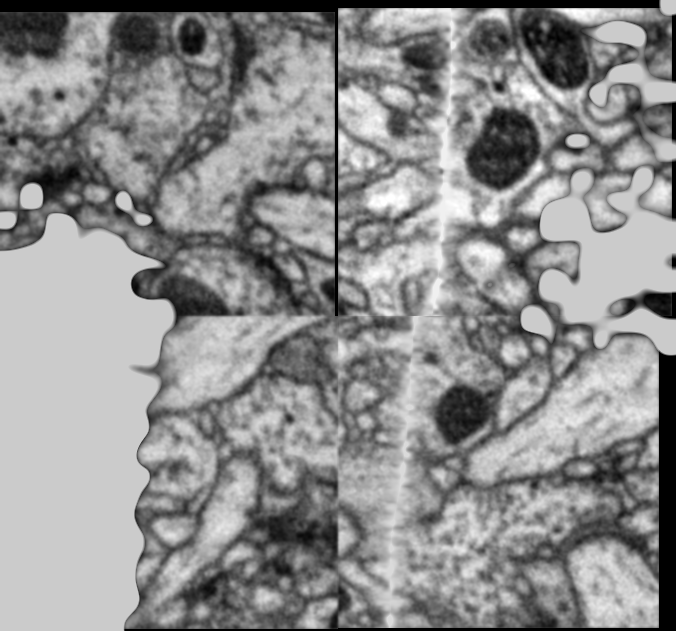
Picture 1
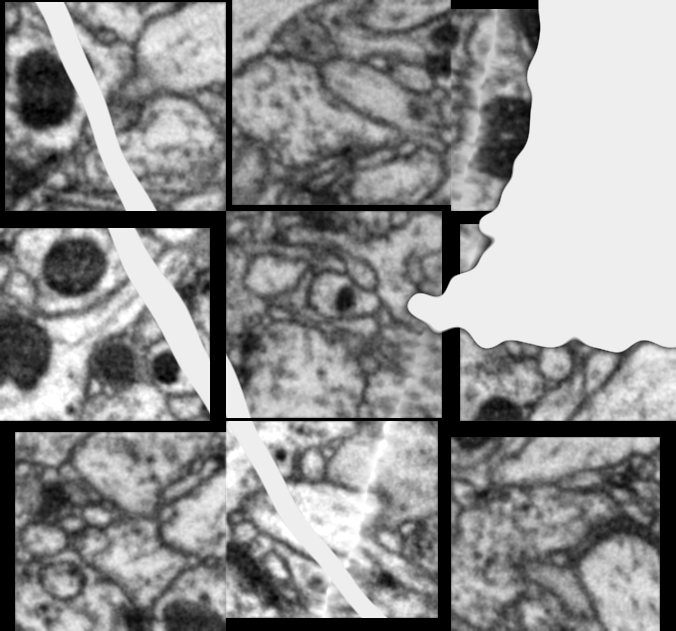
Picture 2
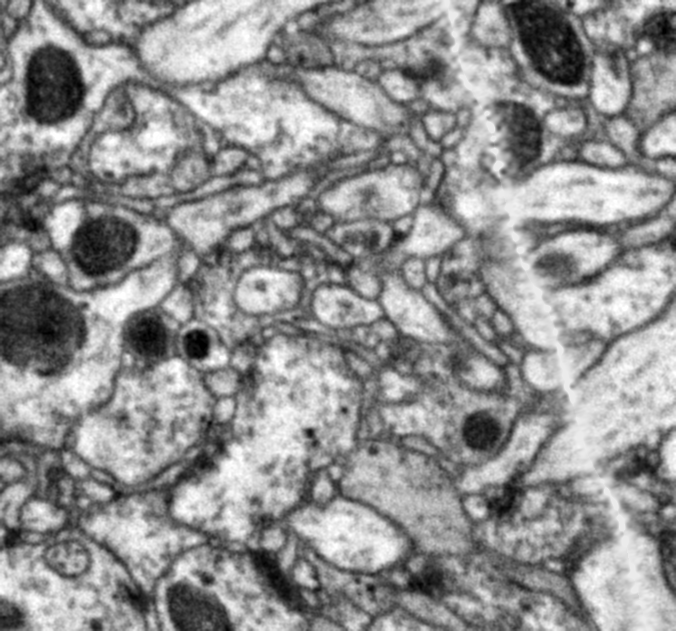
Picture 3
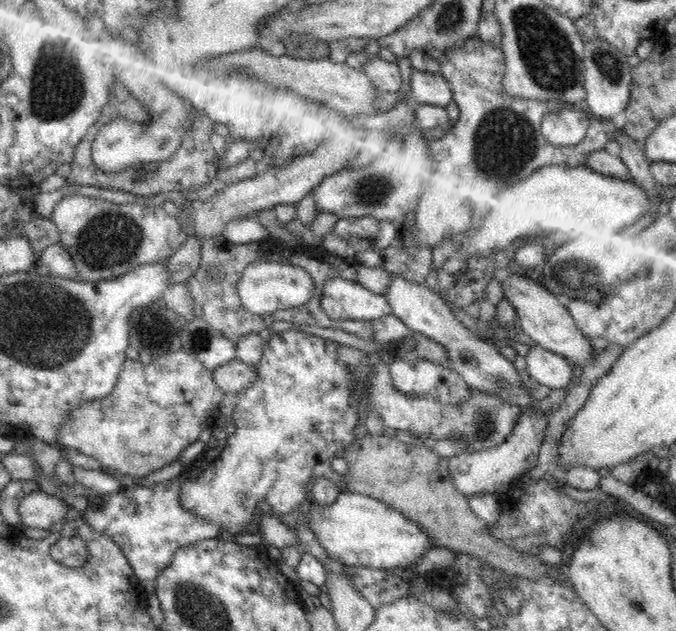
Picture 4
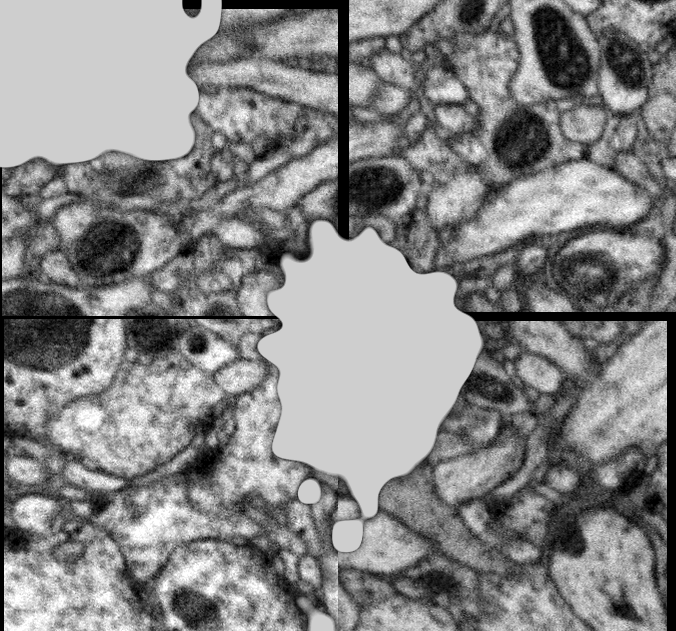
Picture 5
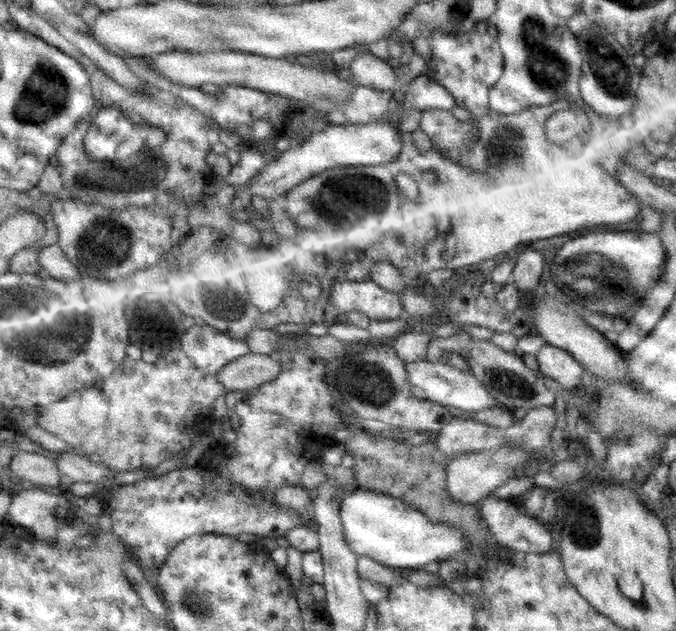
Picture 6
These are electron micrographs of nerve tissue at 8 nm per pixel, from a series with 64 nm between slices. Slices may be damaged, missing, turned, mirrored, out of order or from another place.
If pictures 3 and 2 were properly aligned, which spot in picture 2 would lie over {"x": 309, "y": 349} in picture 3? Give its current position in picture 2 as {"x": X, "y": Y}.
{"x": 310, "y": 339}

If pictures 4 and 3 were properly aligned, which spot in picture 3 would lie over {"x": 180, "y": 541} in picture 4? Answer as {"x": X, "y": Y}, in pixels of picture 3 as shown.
{"x": 176, "y": 547}

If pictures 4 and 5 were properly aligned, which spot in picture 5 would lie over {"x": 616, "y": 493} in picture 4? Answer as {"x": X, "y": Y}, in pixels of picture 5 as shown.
{"x": 600, "y": 496}

